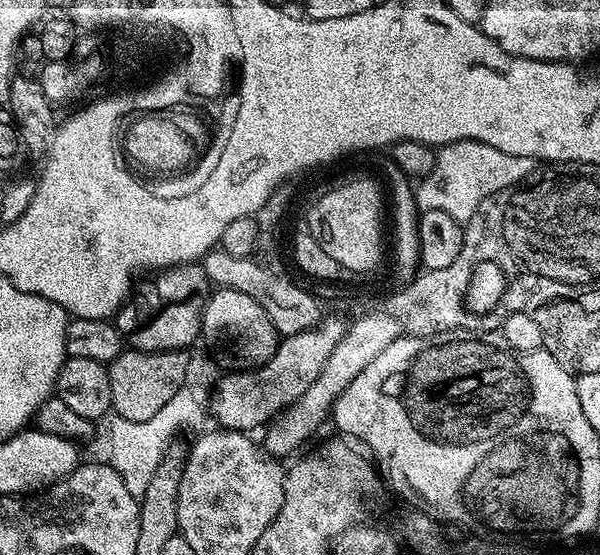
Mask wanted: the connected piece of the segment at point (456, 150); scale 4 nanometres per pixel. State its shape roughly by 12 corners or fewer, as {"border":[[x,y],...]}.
{"border":[[473,139],[445,143],[415,184],[420,211],[463,225],[537,160]]}

